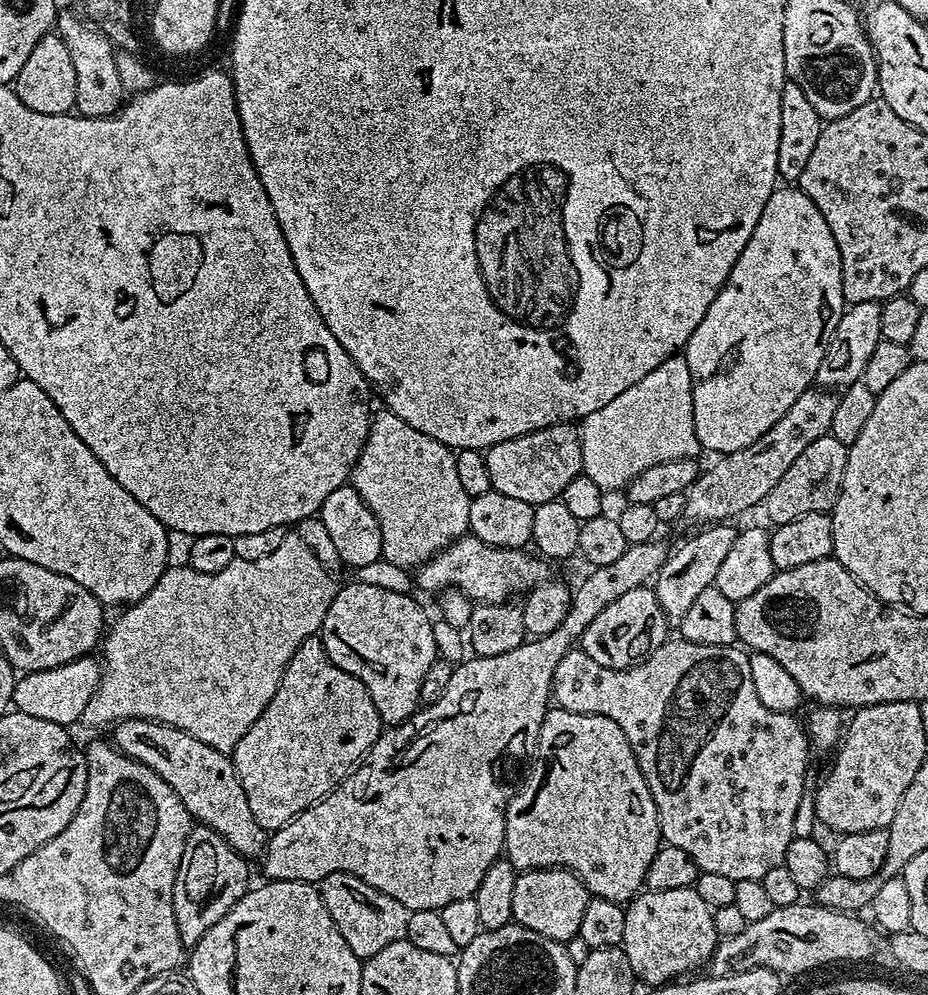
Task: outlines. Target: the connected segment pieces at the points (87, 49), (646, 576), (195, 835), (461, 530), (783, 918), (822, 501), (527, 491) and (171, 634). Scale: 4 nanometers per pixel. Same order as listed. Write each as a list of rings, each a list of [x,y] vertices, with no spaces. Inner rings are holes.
[[[61,11],[57,15],[56,34],[65,43],[65,49],[69,53],[70,62],[74,65],[75,76],[75,111],[81,115],[92,118],[113,116],[118,112],[126,98],[124,88],[121,86],[121,78],[118,77],[113,41],[102,32],[90,27],[75,13],[70,14]]]
[[[657,538],[645,544],[633,544],[628,547],[626,554],[622,554],[622,558],[618,558],[615,562],[610,562],[601,568],[592,568],[589,571],[589,576],[577,588],[575,586],[574,591],[571,593],[566,618],[562,619],[556,630],[551,630],[545,636],[538,636],[529,639],[527,642],[522,642],[516,649],[512,649],[508,653],[494,654],[493,657],[472,656],[456,664],[450,674],[450,682],[446,685],[446,692],[438,698],[434,707],[421,707],[406,723],[381,731],[380,737],[376,739],[376,744],[368,751],[362,763],[353,768],[352,773],[329,796],[324,797],[322,800],[317,800],[311,808],[298,813],[290,823],[269,835],[268,846],[264,849],[262,857],[265,877],[268,880],[300,880],[304,884],[316,884],[335,872],[349,872],[358,878],[362,878],[362,882],[374,886],[382,894],[402,902],[402,906],[406,906],[414,912],[418,910],[439,910],[445,908],[450,902],[458,902],[467,896],[474,897],[479,889],[479,884],[486,877],[486,872],[490,870],[490,866],[496,860],[501,859],[504,852],[506,795],[504,796],[504,784],[500,781],[499,774],[496,773],[496,763],[499,762],[500,755],[515,742],[516,736],[527,734],[528,720],[534,719],[533,721],[536,722],[543,720],[545,712],[549,711],[550,708],[550,693],[554,670],[558,666],[558,662],[562,662],[564,655],[573,651],[575,644],[572,643],[575,640],[577,643],[583,637],[584,632],[590,626],[590,622],[594,622],[594,618],[598,618],[598,614],[602,614],[602,610],[606,610],[606,606],[610,606],[610,602],[618,602],[618,598],[622,598],[622,594],[630,594],[630,590],[643,588],[649,582],[655,581],[656,575],[660,572],[660,567],[668,561],[670,555],[670,548],[667,548],[662,541],[663,539]],[[487,692],[500,693],[497,694],[495,700],[494,697],[487,696]],[[515,692],[525,692],[528,696],[533,695],[532,700],[523,700],[522,697],[515,696]],[[436,716],[441,720],[441,724],[436,724]]]
[[[203,826],[193,827],[192,833],[186,838],[184,860],[180,864],[180,872],[176,876],[172,895],[174,918],[178,926],[181,945],[185,949],[195,948],[201,938],[243,898],[245,892],[249,891],[248,864],[249,861],[245,857],[239,856],[217,832]]]
[[[380,410],[373,415],[362,454],[358,454],[358,462],[352,467],[350,487],[358,490],[362,502],[370,506],[374,518],[378,520],[378,530],[382,530],[383,559],[389,560],[396,568],[419,569],[421,564],[433,560],[454,541],[469,535],[472,497],[462,490],[462,482],[458,479],[456,452],[422,434],[422,430],[414,430],[414,426],[402,422],[398,414]]]
[[[815,902],[773,908],[766,918],[748,924],[742,934],[725,936],[717,943],[706,965],[707,975],[733,976],[755,968],[769,968],[787,978],[823,964],[836,964],[839,960],[868,960],[872,956],[873,929],[868,929],[860,918],[856,914],[835,912]]]
[[[831,434],[818,438],[818,442],[810,442],[802,454],[782,474],[778,486],[770,490],[765,498],[762,508],[768,511],[773,525],[794,522],[794,518],[802,518],[802,514],[814,514],[815,512],[831,513],[836,506],[836,499],[840,497],[840,487],[844,481],[844,471],[848,461],[849,445],[838,442]]]
[[[572,422],[551,424],[530,434],[498,442],[484,452],[484,461],[486,470],[490,470],[493,492],[530,502],[533,506],[559,500],[566,486],[570,486],[570,482],[574,482],[574,478],[584,471],[580,429]]]
[[[300,536],[286,537],[273,552],[268,552],[257,560],[238,558],[230,562],[226,570],[218,570],[218,574],[202,574],[187,566],[165,568],[162,578],[158,578],[150,594],[146,594],[137,604],[125,607],[121,611],[124,613],[113,624],[111,621],[102,640],[104,656],[102,655],[100,685],[94,698],[90,698],[90,703],[86,706],[82,717],[83,723],[88,723],[92,728],[106,727],[107,729],[109,726],[121,724],[123,720],[156,720],[159,724],[169,724],[198,738],[198,742],[206,742],[206,746],[214,746],[214,750],[231,753],[242,738],[242,734],[246,734],[246,730],[254,726],[262,710],[266,710],[270,698],[274,698],[274,690],[278,690],[282,682],[282,674],[290,658],[294,658],[298,646],[302,646],[302,642],[313,639],[319,633],[322,622],[326,618],[326,610],[330,610],[330,602],[337,591],[338,584],[332,581],[332,576],[324,569],[323,562],[308,549],[307,542]]]

